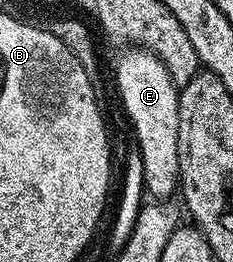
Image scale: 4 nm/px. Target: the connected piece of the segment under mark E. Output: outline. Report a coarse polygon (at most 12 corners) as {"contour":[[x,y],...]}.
{"contour":[[146,49],[117,62],[144,189],[178,185],[179,86]]}

